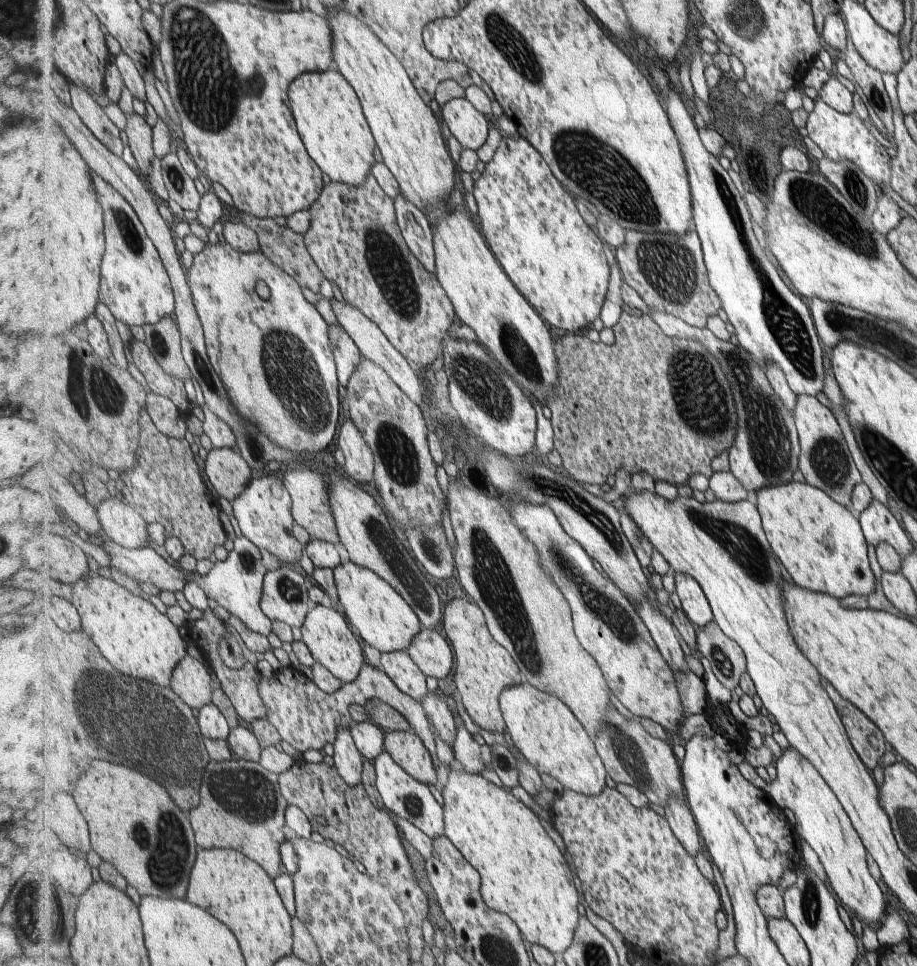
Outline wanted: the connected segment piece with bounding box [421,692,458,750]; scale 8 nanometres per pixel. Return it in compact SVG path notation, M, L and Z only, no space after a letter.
M429 692L421 702L438 736L454 750L458 739L457 720L455 720L455 714L451 712L451 708L447 706L447 702L443 700L443 697L435 696L433 692Z

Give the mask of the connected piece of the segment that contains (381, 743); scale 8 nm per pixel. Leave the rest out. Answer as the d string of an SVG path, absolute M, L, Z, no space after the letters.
M368 719L363 723L353 723L351 730L354 741L365 760L375 761L381 753L385 752L386 733L375 722Z

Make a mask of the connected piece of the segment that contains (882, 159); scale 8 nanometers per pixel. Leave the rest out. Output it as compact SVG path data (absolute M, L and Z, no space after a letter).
M820 96L814 99L814 108L806 126L808 136L831 160L849 161L862 168L866 175L880 188L889 184L891 160L886 156L881 140L865 126L865 121L854 110L852 113L840 113L829 106Z

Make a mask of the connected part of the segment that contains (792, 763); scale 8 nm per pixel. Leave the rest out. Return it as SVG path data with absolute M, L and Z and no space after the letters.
M789 744L773 762L777 767L777 774L775 780L770 783L763 781L750 763L741 762L737 768L753 786L769 795L776 808L788 808L792 811L797 833L819 856L827 874L828 884L839 903L848 907L855 916L861 917L869 927L877 928L884 918L887 903L879 882L869 872L868 848L864 845L844 804L820 770L793 745Z

